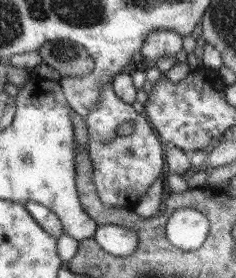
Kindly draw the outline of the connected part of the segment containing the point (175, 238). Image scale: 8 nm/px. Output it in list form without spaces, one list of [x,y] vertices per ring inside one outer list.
[[[181,211],[166,224],[166,236],[171,245],[183,251],[195,251],[210,232],[210,221],[200,211]]]

